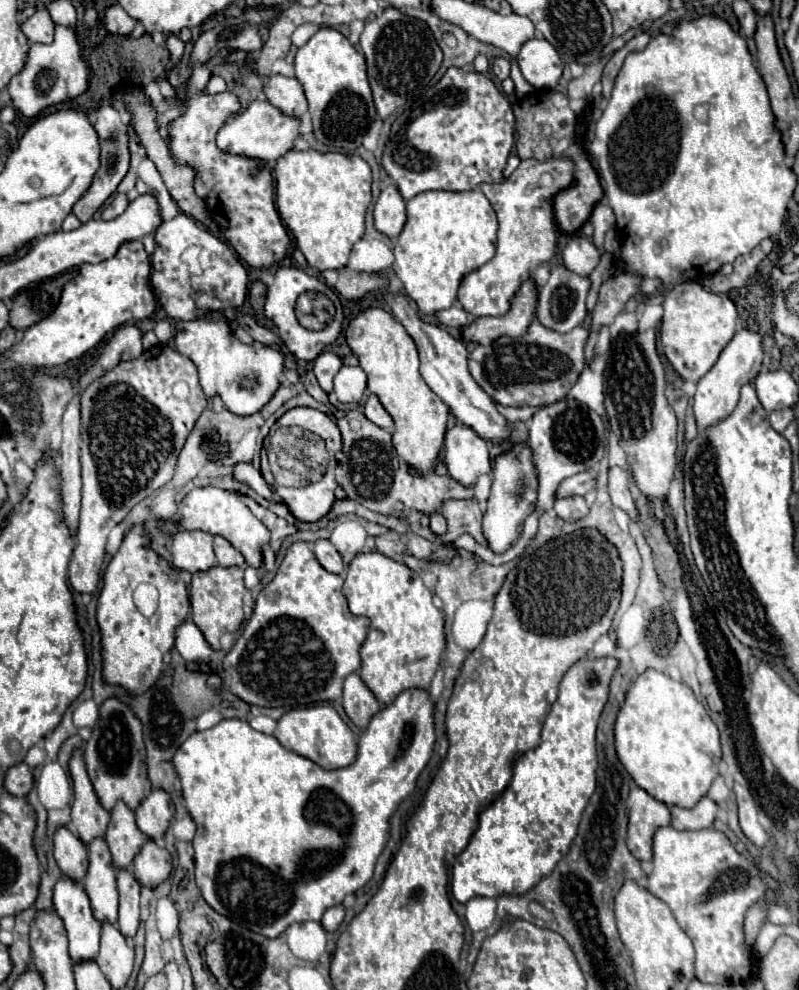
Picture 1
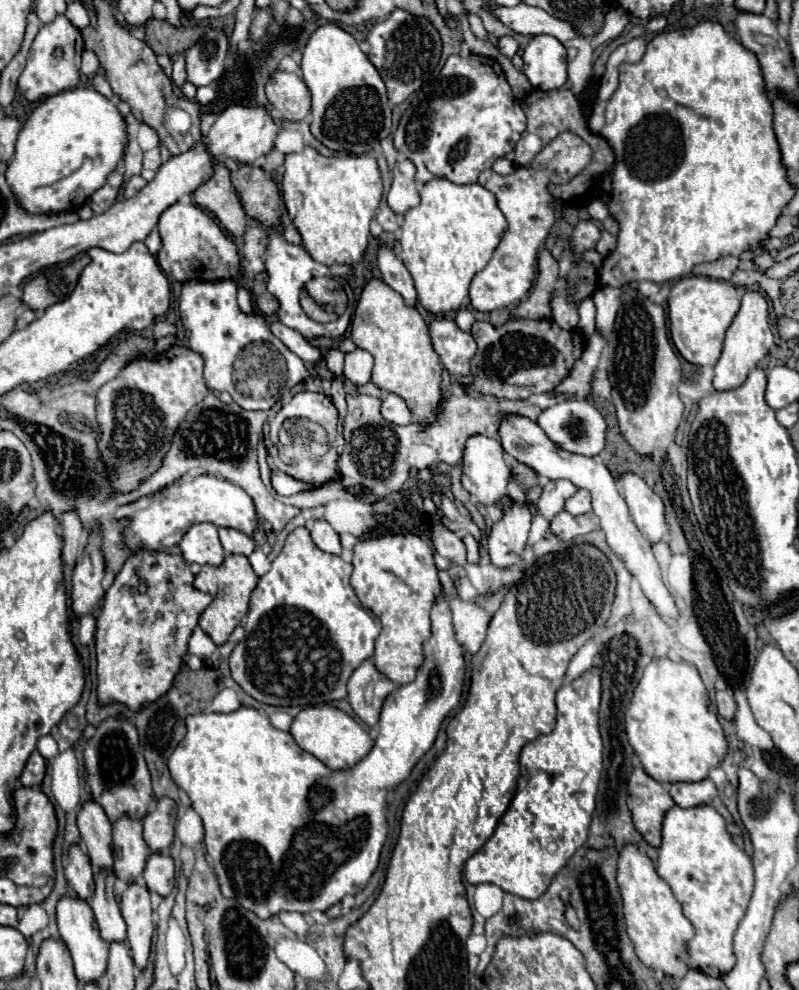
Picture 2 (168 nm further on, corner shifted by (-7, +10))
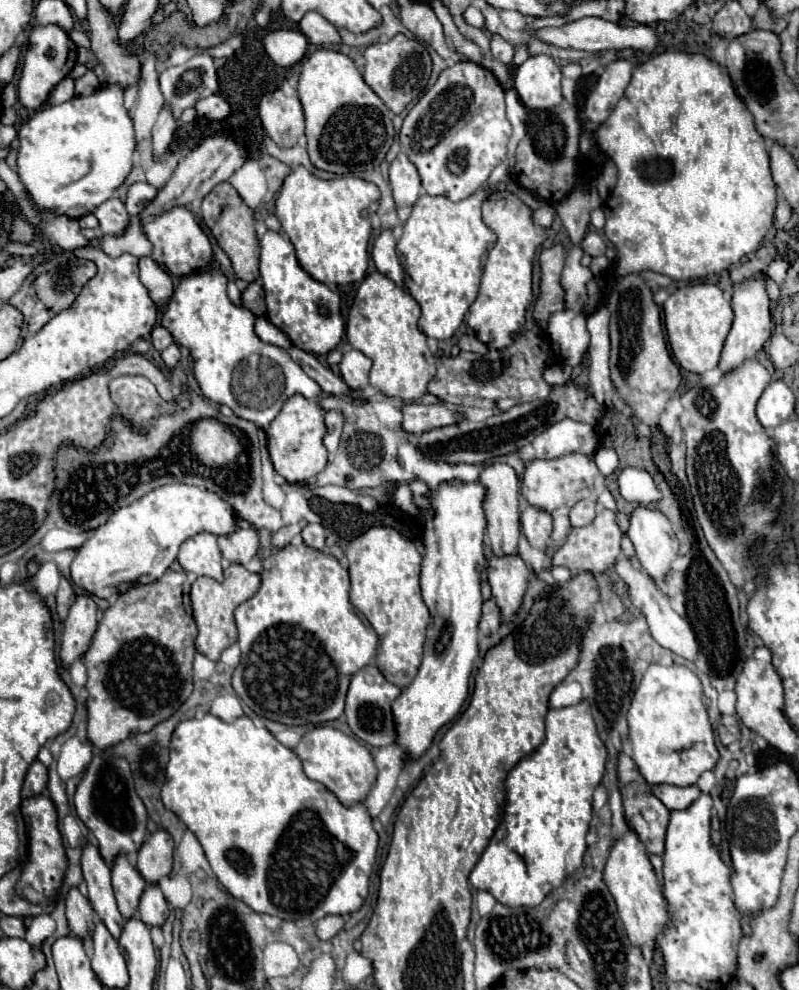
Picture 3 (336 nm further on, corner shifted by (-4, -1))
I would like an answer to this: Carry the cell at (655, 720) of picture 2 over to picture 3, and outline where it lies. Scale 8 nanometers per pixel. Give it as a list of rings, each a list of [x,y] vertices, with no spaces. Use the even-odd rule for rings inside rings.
[[[657,663],[651,665],[633,695],[633,701],[627,713],[627,722],[629,739],[631,739],[631,757],[639,773],[645,777],[649,785],[659,785],[659,783],[669,783],[677,787],[695,785],[699,775],[703,771],[713,769],[719,759],[715,737],[713,737],[713,725],[709,721],[707,707],[703,703],[701,681],[685,665],[669,665],[669,667],[663,667]]]

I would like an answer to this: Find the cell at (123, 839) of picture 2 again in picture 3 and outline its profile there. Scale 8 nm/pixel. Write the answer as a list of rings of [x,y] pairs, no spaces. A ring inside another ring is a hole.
[[[119,855],[111,865],[111,877],[113,877],[113,891],[115,891],[119,913],[123,915],[125,921],[133,919],[137,913],[139,899],[147,885],[145,879],[139,875],[135,867],[131,867],[125,855]]]

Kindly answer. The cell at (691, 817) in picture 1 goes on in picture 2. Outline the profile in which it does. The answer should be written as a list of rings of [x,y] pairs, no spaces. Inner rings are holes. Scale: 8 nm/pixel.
[[[702,780],[702,782],[676,782],[668,786],[668,792],[672,800],[680,808],[696,808],[704,804],[712,804],[714,798],[718,798],[718,790],[712,780]]]

